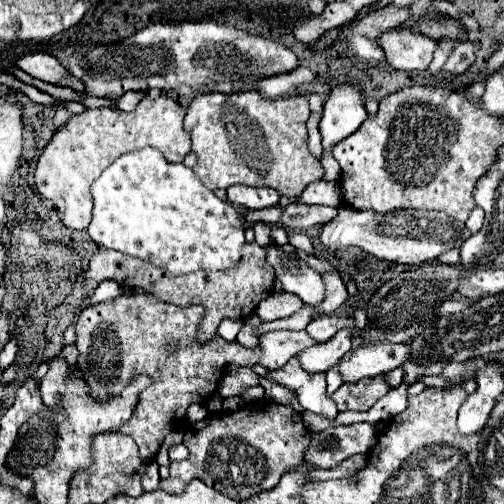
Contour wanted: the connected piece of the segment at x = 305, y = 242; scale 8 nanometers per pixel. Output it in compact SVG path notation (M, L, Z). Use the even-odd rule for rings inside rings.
M295 234L289 237L289 243L296 249L301 249L307 253L314 254L314 247L310 239L304 234Z

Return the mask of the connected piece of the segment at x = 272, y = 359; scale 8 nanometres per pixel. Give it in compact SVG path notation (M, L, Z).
M306 330L266 332L260 336L260 342L258 342L258 348L262 352L258 364L268 370L282 368L290 360L290 356L296 356L298 352L302 352L304 348L310 348L314 344L316 344L316 340L312 340L312 336L308 336Z

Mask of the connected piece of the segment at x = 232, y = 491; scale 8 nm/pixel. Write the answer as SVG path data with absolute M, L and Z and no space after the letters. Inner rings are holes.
M270 400L250 402L242 410L190 426L184 432L184 446L190 450L190 456L170 464L170 476L160 480L160 488L170 494L180 494L192 478L198 478L224 496L246 500L264 490L272 490L284 472L300 466L308 442L310 432L294 408Z

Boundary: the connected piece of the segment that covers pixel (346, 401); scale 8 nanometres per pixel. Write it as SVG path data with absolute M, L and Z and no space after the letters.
M384 376L364 378L356 384L342 384L334 394L332 400L336 402L338 410L370 410L374 402L388 392L388 384Z

